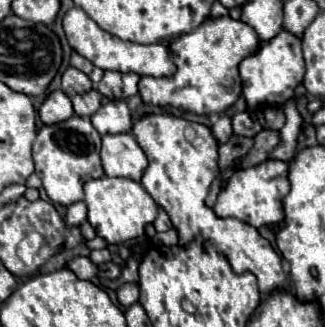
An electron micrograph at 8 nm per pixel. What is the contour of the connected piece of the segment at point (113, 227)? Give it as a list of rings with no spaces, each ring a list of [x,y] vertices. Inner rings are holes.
[[[124,177],[90,179],[88,183],[84,183],[84,193],[86,193],[84,203],[88,207],[90,225],[94,227],[98,237],[114,245],[142,237],[144,227],[148,223],[154,223],[154,219],[158,217],[158,205],[154,203],[154,199],[146,193],[146,189],[140,183],[132,179],[124,179]]]

